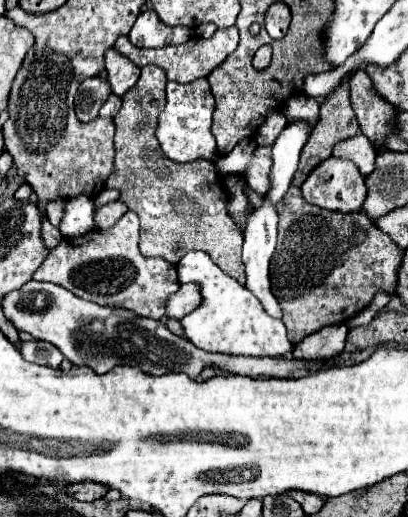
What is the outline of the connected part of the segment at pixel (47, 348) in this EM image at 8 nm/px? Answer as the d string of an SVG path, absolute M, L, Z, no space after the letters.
M21 341L19 351L21 351L21 355L23 355L27 361L37 363L37 365L59 367L61 361L65 359L55 345L45 343L45 341Z

